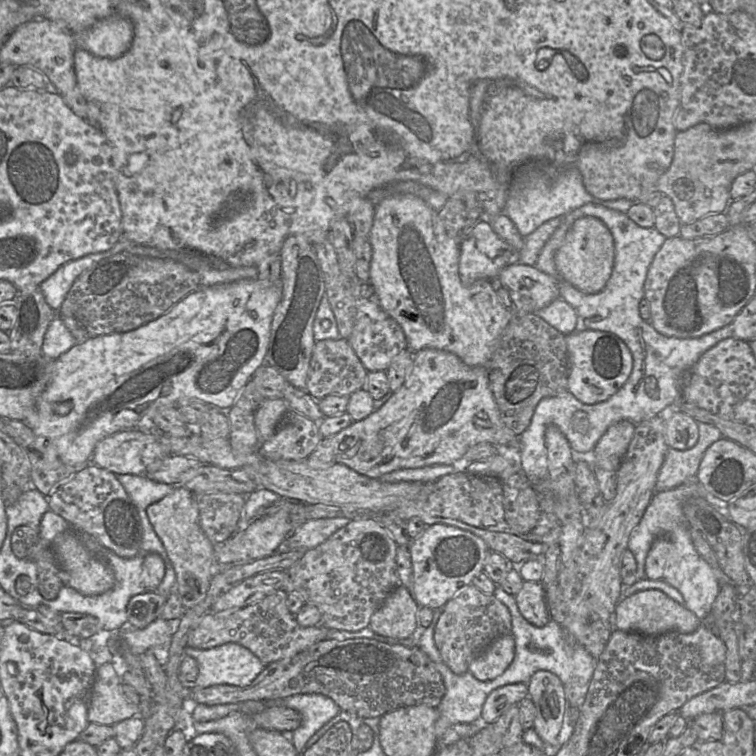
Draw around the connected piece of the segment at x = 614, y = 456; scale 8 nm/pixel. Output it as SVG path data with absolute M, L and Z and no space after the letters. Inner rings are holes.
M629 420L612 424L593 449L594 466L617 470L634 436L635 426Z

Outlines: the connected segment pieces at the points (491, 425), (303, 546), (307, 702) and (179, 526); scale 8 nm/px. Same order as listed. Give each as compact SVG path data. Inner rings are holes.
M425 348L414 354L405 382L380 409L363 420L353 421L337 434L323 438L308 457L307 464L312 469L344 464L359 474L379 479L384 474L405 468L451 465L469 448L482 442L495 446L518 446L518 437L501 421L490 389L487 367L470 367L451 352Z
M346 517L309 520L281 543L276 553L307 551L316 548L351 521Z
M322 694L292 695L282 699L281 705L302 715L301 725L291 733L291 741L299 754L306 749L311 736L341 712L331 698Z
M175 486L171 493L149 505L146 511L175 570L174 592L184 608L190 609L205 598L215 573L215 545L201 529L195 494L185 487Z

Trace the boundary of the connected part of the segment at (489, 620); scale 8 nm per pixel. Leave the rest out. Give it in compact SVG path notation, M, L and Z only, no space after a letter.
M473 585L463 586L444 606L434 629L434 642L443 662L456 675L468 671L472 660L497 638L510 634L511 616L508 608L494 597Z

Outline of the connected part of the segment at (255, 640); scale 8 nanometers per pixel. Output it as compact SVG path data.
M283 589L264 599L239 609L228 609L217 613L208 612L194 628L187 640L187 646L196 649L210 649L229 642L239 643L257 656L265 666L291 658L315 643L326 640L329 628L322 624L302 627L295 615L287 608L288 593Z

